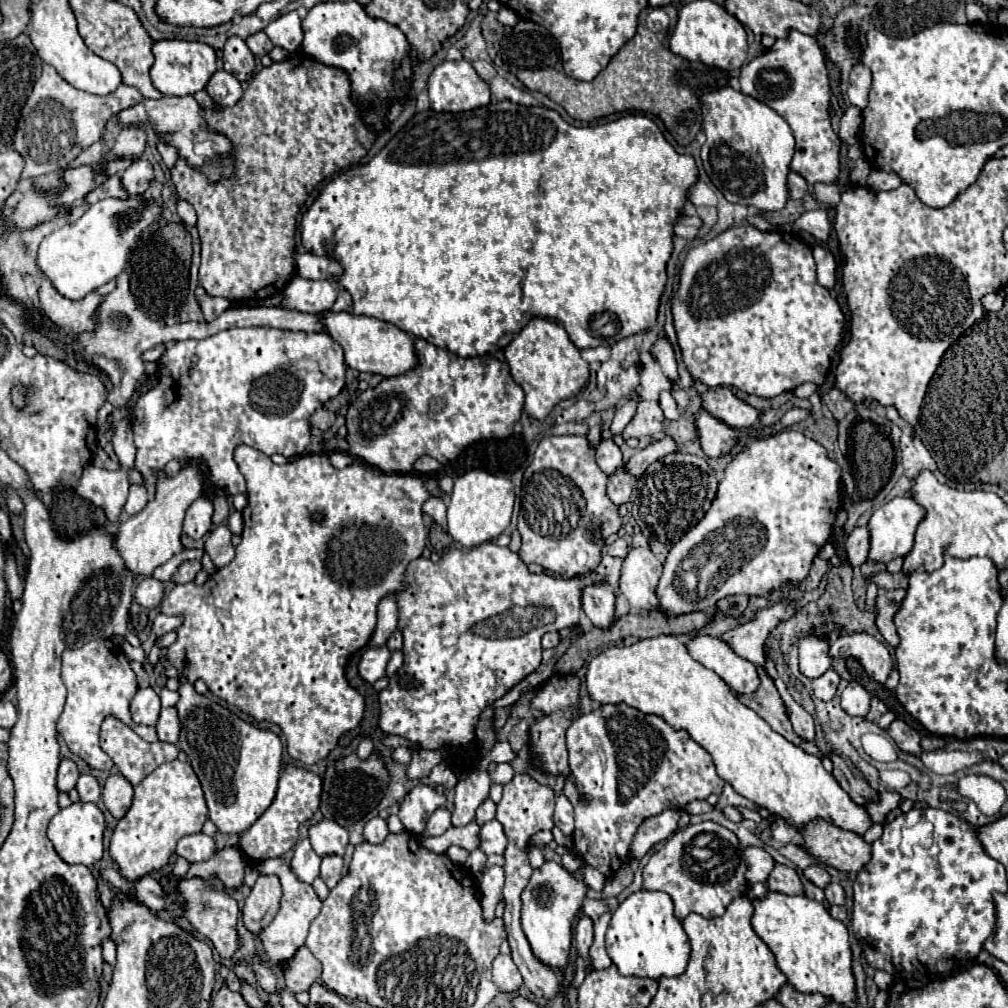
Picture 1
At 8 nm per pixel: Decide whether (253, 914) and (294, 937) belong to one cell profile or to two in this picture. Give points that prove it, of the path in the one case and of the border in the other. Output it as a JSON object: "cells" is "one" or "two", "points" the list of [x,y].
{"cells":"two","points":[[256,935],[264,927],[267,927],[276,916],[280,908],[282,896],[279,877],[272,874],[260,874]]}

